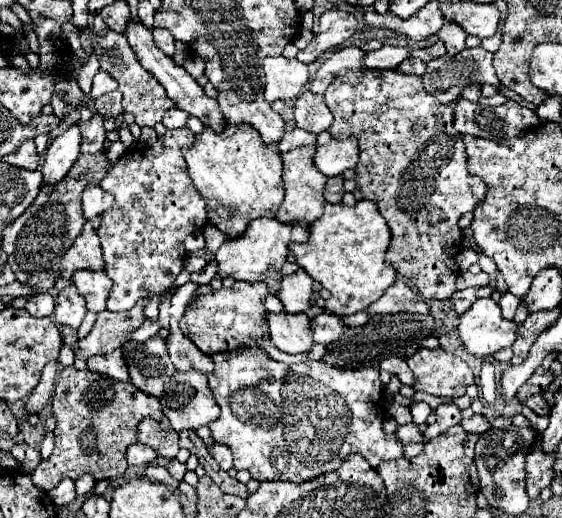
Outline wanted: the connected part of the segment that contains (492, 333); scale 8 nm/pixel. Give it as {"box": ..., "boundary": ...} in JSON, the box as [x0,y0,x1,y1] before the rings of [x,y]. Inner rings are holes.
{"box":[458,299,520,357],"boundary":[[[492,299],[476,301],[458,319],[458,333],[464,347],[478,357],[490,357],[502,347],[510,347],[520,331],[512,319],[504,319],[498,303]]]}

